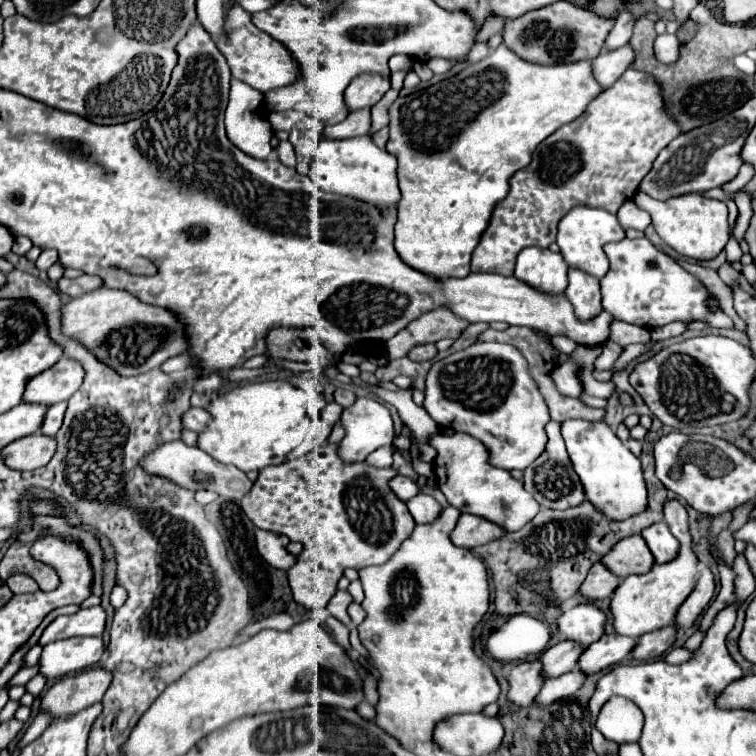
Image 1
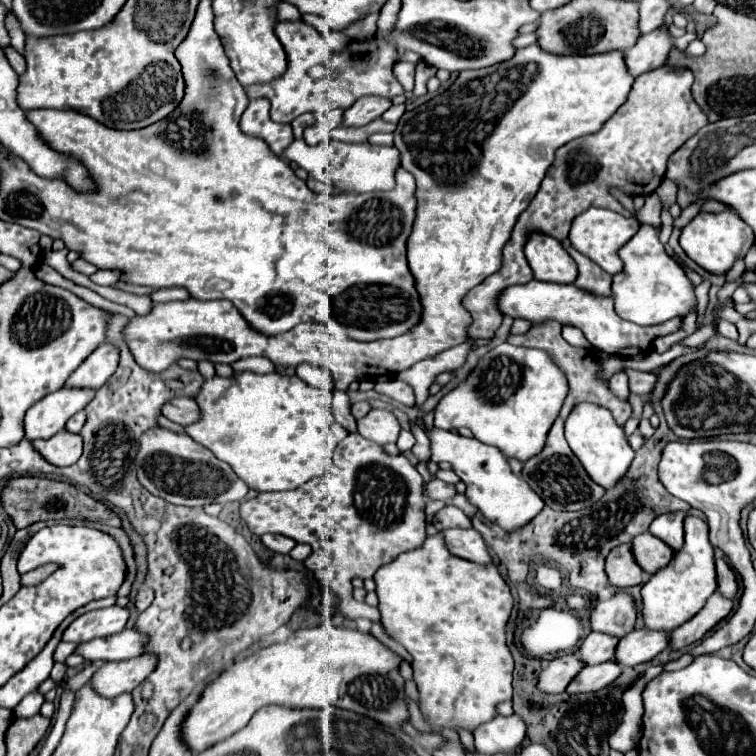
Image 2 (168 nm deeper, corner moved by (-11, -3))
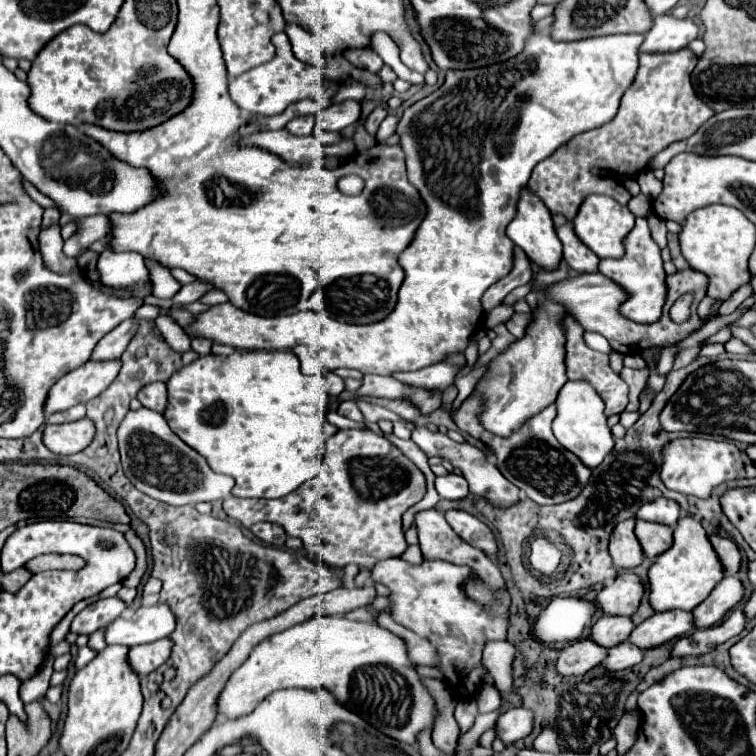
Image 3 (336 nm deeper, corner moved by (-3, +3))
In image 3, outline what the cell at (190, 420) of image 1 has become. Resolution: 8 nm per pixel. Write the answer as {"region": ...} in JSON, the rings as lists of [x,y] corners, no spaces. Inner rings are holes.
{"region":[[[150,383],[146,385],[140,393],[138,393],[138,399],[144,407],[152,409],[152,411],[158,411],[158,413],[164,413],[166,405],[168,405],[168,389],[166,389],[166,383]]]}

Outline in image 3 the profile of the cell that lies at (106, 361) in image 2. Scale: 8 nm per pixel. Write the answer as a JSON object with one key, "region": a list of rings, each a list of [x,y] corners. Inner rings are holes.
{"region":[[[134,319],[122,321],[116,329],[112,329],[110,333],[106,333],[98,341],[96,349],[92,351],[90,361],[114,361],[114,359],[118,359],[124,353],[126,345],[128,345],[128,341],[132,339],[134,333],[136,333]]]}

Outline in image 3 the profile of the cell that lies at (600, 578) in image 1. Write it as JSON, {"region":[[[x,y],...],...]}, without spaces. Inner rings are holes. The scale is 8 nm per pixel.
{"region":[[[626,519],[612,531],[610,557],[618,569],[634,569],[644,561],[642,547],[634,535],[634,519]]]}

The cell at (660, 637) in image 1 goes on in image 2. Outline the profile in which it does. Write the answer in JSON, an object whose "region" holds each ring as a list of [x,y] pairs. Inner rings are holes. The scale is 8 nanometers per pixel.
{"region":[[[714,593],[706,605],[700,609],[700,613],[696,613],[690,621],[686,621],[684,625],[680,625],[678,629],[674,629],[670,633],[670,647],[672,649],[682,649],[688,647],[696,641],[700,641],[708,631],[712,631],[722,619],[728,617],[728,613],[732,611],[734,601]]]}

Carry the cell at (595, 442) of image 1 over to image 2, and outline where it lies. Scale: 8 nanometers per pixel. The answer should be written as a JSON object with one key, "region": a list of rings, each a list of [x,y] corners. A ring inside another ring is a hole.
{"region":[[[578,403],[566,419],[564,433],[566,433],[566,441],[568,441],[570,449],[580,459],[580,463],[584,465],[588,475],[604,489],[612,487],[612,483],[616,483],[616,479],[620,479],[620,475],[624,475],[624,471],[628,471],[628,467],[634,459],[634,451],[628,445],[622,427],[616,425],[612,413],[602,405]]]}

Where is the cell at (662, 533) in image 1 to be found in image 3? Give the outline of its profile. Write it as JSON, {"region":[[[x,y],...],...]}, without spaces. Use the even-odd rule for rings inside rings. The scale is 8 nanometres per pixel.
{"region":[[[660,497],[660,499],[656,499],[656,501],[644,503],[644,505],[640,507],[640,511],[636,513],[636,519],[652,521],[652,523],[662,523],[662,525],[674,527],[676,521],[678,521],[678,515],[680,515],[678,503]]]}

